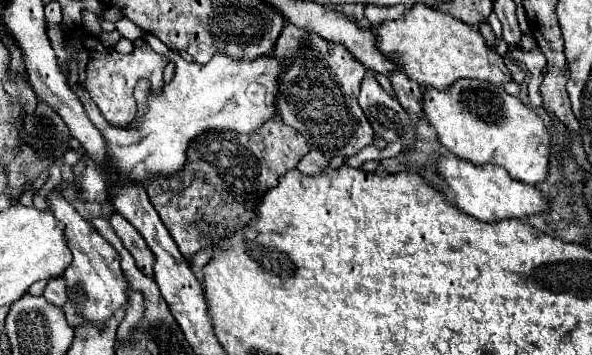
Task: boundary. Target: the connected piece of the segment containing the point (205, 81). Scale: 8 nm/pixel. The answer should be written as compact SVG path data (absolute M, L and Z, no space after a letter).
M146 35L144 39L154 51L176 63L176 75L170 83L164 85L160 93L148 95L146 111L142 117L136 117L134 123L126 127L110 127L96 109L96 103L90 99L90 95L84 93L78 83L72 85L72 91L84 103L88 119L106 141L104 165L110 167L108 173L104 173L100 165L86 155L84 173L80 177L74 175L72 183L62 179L58 185L64 199L72 203L88 223L92 223L96 217L110 219L112 213L116 213L108 193L116 181L136 181L146 185L152 177L172 177L184 169L188 145L204 131L228 129L234 133L250 135L276 115L278 77L286 67L280 65L276 57L264 55L252 61L242 61L224 53L216 53L206 65L200 65L178 57L177 53L153 35Z

